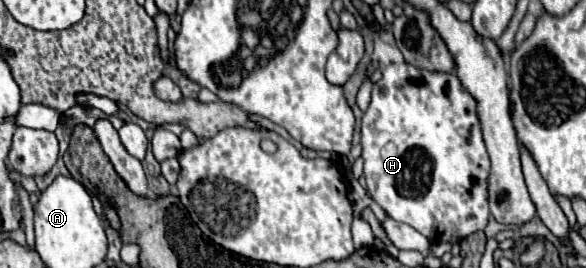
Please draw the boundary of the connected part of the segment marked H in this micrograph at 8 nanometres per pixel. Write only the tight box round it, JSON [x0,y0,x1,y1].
[360,23,492,244]

